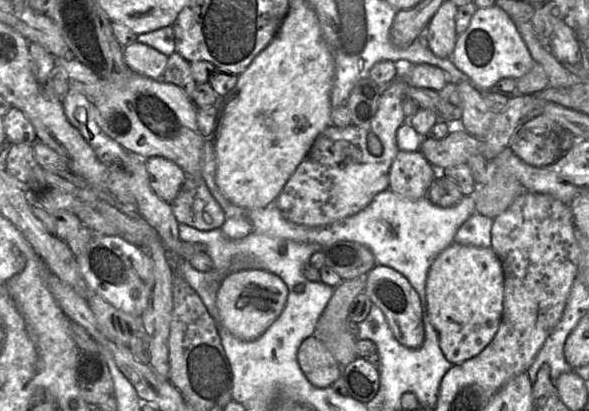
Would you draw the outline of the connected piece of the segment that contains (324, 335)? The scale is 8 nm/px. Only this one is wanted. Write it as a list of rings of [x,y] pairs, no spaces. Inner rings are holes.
[[[366,275],[342,281],[319,317],[313,337],[321,341],[341,367],[357,356],[356,337],[347,329],[348,312],[354,298],[364,292]]]

